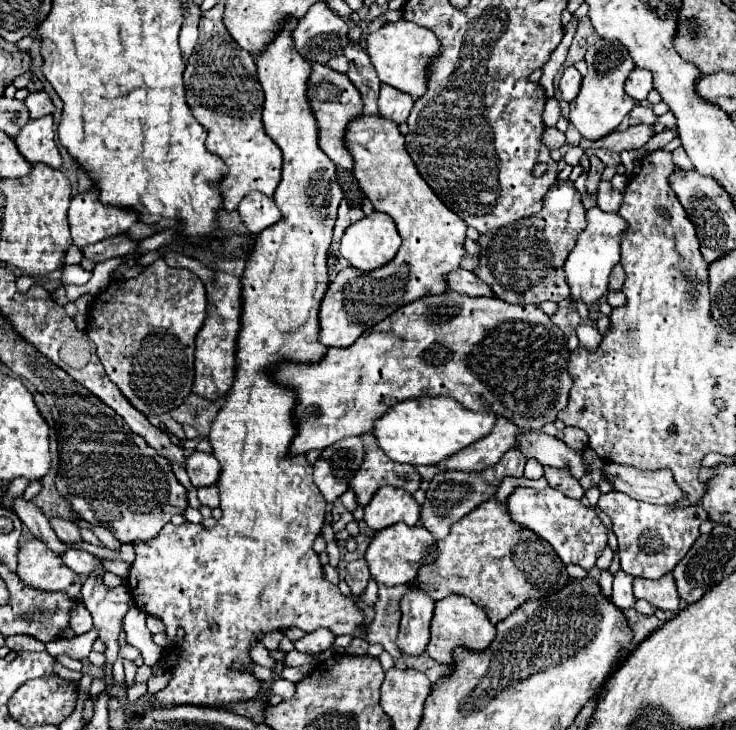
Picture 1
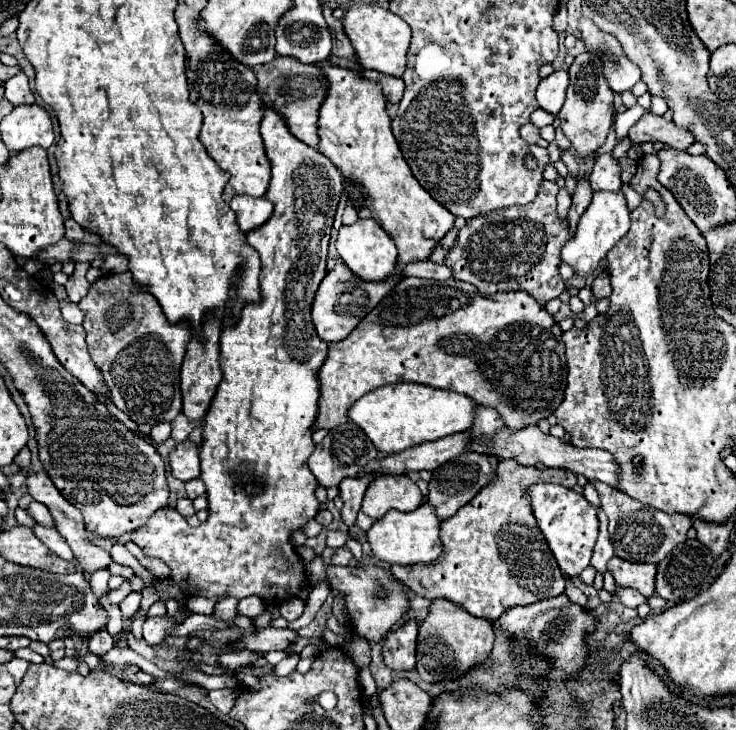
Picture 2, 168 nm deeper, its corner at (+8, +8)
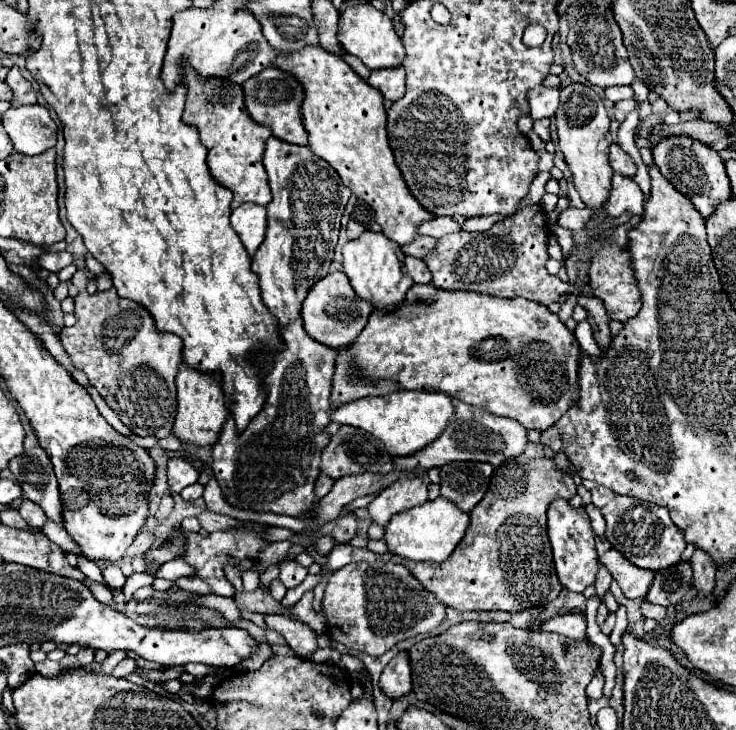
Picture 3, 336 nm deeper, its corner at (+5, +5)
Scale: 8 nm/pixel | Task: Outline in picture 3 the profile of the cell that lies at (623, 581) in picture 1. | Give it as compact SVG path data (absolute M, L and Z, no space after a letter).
M646 599L642 601L640 609L642 609L642 615L644 615L644 617L652 617L652 619L656 619L656 621L662 621L662 619L666 617L666 609L664 609L664 607L654 605L654 603L648 603Z

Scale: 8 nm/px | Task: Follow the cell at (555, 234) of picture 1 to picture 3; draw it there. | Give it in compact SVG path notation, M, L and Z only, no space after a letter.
M528 205L522 211L492 225L490 231L470 233L458 231L444 235L434 253L424 261L432 271L432 285L448 291L476 291L496 297L524 297L540 305L550 305L562 295L572 293L572 285L560 281L546 271L548 239L550 233L544 227L546 215L540 205Z

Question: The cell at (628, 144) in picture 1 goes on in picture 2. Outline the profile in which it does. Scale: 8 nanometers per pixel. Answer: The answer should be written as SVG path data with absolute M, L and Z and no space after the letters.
M645 112L639 122L629 130L629 138L635 144L643 142L663 142L677 150L687 150L695 136L687 128L679 128L673 122L667 122L663 116L655 116L651 112Z

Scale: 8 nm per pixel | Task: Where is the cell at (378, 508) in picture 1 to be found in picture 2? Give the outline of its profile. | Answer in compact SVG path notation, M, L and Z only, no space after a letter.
M377 476L371 480L365 492L361 512L373 520L379 520L391 508L411 512L421 504L423 494L409 476L401 476L401 480L397 480L397 476Z

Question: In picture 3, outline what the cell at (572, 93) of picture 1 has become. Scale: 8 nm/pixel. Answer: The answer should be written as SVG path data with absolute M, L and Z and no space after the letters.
M536 87L528 93L528 101L530 117L534 121L542 117L552 117L560 103L560 87Z

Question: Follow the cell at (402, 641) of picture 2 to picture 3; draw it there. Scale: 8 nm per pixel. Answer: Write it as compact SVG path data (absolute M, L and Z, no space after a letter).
M398 651L390 663L384 667L380 677L380 687L384 693L392 699L398 699L406 695L412 689L410 679L410 663L408 663L408 651Z

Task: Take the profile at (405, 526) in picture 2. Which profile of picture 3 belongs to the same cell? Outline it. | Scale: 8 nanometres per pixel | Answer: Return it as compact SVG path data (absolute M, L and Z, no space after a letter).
M434 499L426 501L424 505L418 505L406 513L398 513L390 519L386 525L384 541L390 549L390 553L412 559L412 561L432 561L442 563L450 557L450 553L456 549L460 539L464 537L468 527L468 513L460 511L452 501L448 499Z

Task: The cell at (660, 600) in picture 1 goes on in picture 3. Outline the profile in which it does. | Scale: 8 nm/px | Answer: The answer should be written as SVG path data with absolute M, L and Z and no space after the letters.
M596 539L596 551L598 551L600 561L612 573L614 581L620 585L622 593L628 599L646 597L646 593L652 585L652 579L654 579L652 571L632 567L632 563L628 563L628 559L624 559L606 539Z

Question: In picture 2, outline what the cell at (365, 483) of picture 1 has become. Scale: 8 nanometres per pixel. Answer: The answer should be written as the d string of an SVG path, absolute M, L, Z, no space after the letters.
M345 478L341 484L339 484L339 490L341 490L341 498L343 498L343 510L341 510L341 520L353 528L355 526L355 518L357 518L357 512L361 508L361 500L363 500L363 494L369 486L371 478Z

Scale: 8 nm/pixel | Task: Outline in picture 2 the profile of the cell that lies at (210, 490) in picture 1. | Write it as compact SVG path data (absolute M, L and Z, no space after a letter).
M195 478L195 480L189 480L189 482L185 482L185 490L187 490L187 498L197 498L197 496L201 496L201 494L205 494L205 484L203 484L203 480L199 480L199 478Z

